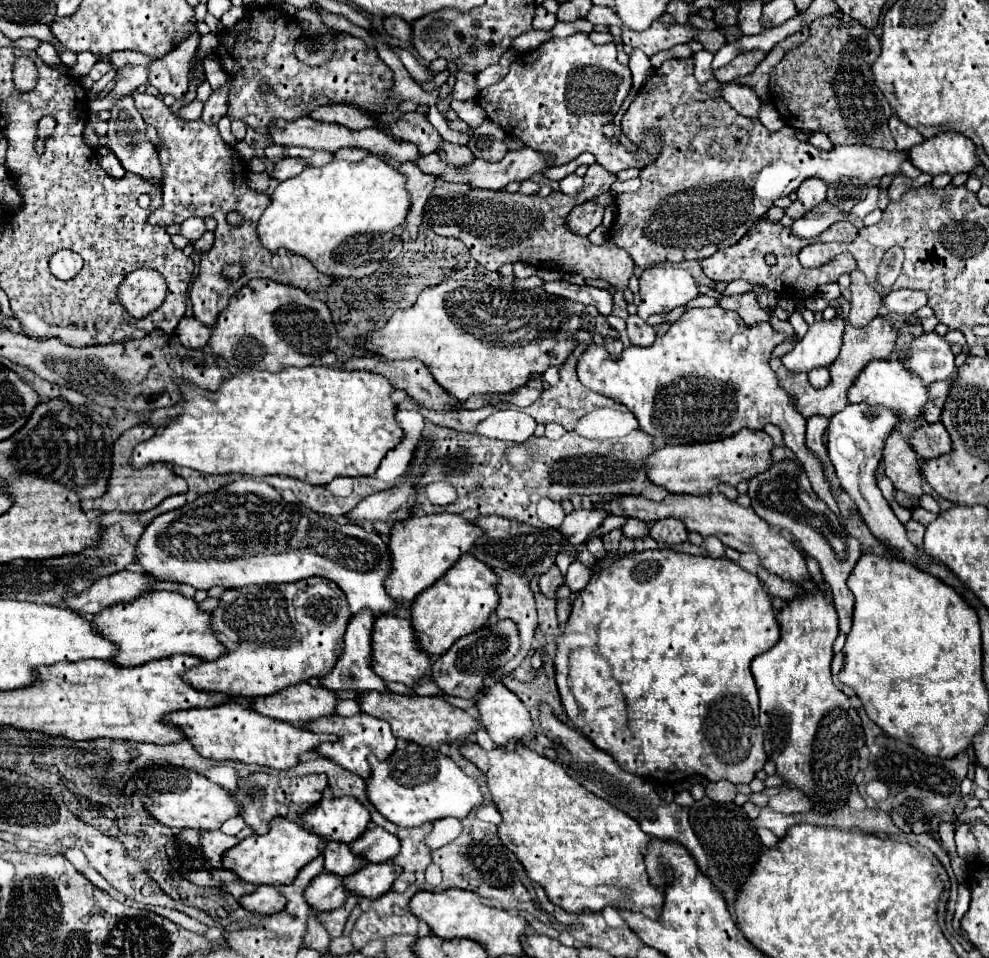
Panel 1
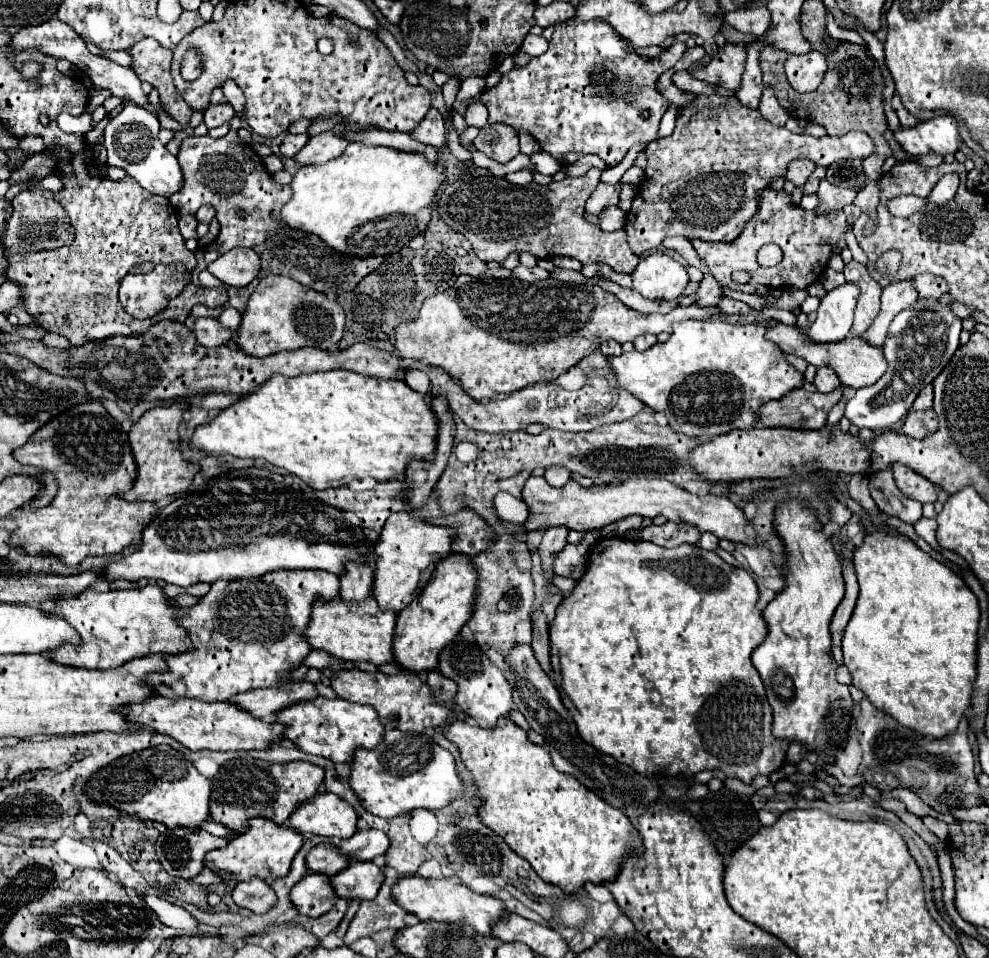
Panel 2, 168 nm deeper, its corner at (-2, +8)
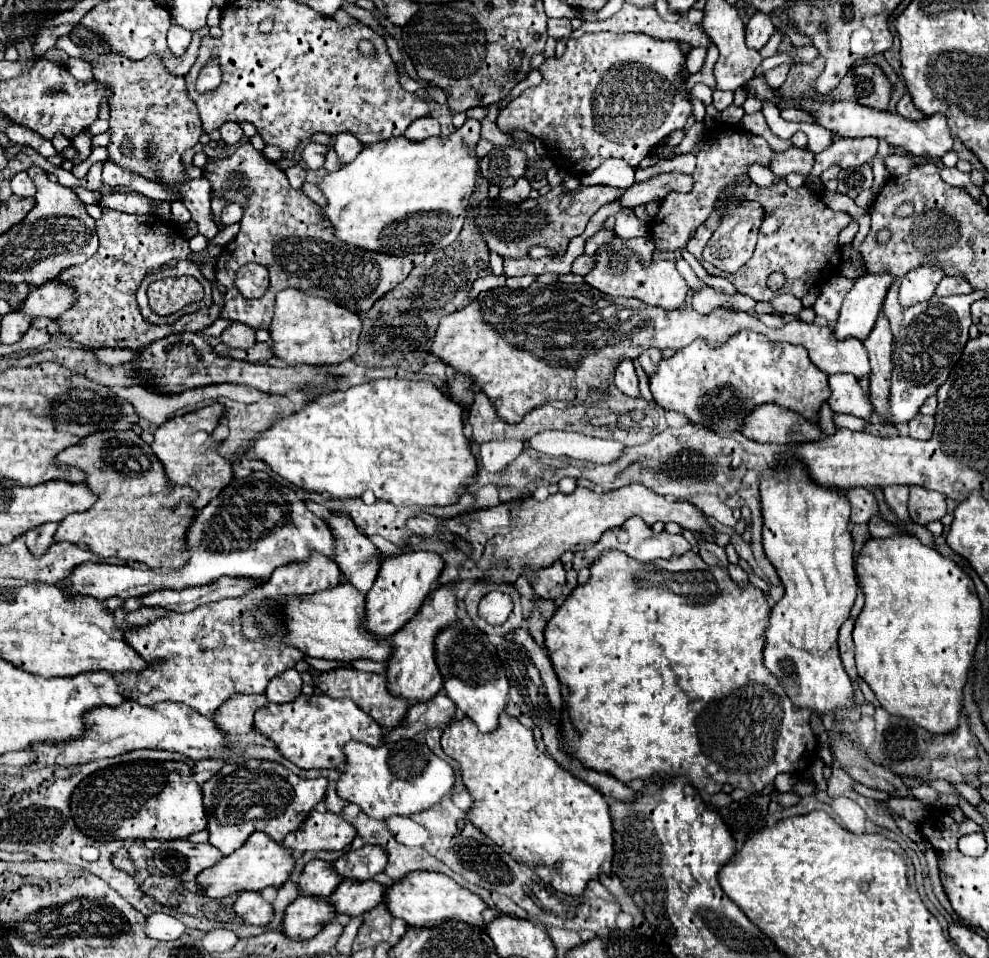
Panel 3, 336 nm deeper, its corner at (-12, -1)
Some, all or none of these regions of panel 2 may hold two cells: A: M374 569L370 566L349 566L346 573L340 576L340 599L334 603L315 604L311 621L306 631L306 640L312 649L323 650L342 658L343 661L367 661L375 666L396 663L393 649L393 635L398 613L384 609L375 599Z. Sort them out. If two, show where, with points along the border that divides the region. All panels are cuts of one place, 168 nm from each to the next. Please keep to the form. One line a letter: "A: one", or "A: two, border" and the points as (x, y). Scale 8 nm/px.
A: two, border (372, 596), (363, 602), (348, 602), (339, 599)

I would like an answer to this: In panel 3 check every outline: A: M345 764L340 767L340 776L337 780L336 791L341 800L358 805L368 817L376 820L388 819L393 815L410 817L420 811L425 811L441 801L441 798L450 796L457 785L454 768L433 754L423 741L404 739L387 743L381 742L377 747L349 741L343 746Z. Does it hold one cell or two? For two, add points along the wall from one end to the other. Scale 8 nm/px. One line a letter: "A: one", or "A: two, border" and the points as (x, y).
A: one

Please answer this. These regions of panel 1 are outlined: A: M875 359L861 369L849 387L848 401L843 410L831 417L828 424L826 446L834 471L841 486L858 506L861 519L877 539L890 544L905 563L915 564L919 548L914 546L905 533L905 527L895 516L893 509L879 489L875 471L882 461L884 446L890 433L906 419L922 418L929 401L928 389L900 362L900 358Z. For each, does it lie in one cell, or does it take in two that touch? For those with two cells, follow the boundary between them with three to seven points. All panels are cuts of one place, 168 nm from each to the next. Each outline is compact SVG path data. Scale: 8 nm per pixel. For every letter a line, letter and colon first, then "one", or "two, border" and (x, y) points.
A: two, border (850, 403), (881, 404), (888, 407), (900, 420)

